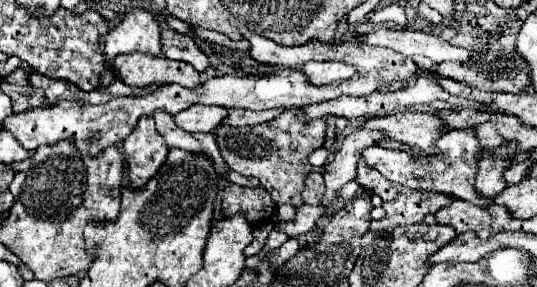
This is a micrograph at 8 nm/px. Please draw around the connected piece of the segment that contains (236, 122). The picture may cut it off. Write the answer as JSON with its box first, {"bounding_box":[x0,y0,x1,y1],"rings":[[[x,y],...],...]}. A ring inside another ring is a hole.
{"bounding_box":[224,108,282,126],"rings":[[[234,108],[230,110],[230,118],[224,120],[224,124],[230,126],[256,126],[262,122],[272,120],[274,116],[278,116],[282,110],[274,108],[274,110],[264,110],[264,112],[254,112],[254,110],[244,110],[244,108]]]}

